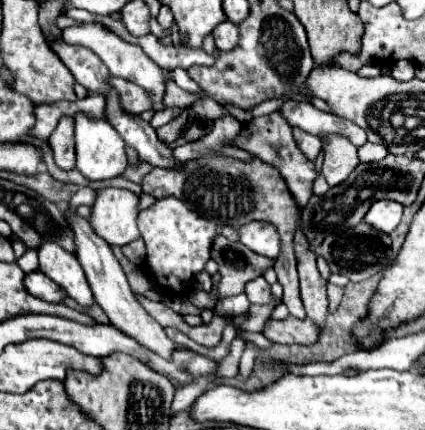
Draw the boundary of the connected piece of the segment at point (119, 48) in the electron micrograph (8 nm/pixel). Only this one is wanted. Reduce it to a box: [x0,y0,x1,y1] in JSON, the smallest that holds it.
[62,24,166,110]

